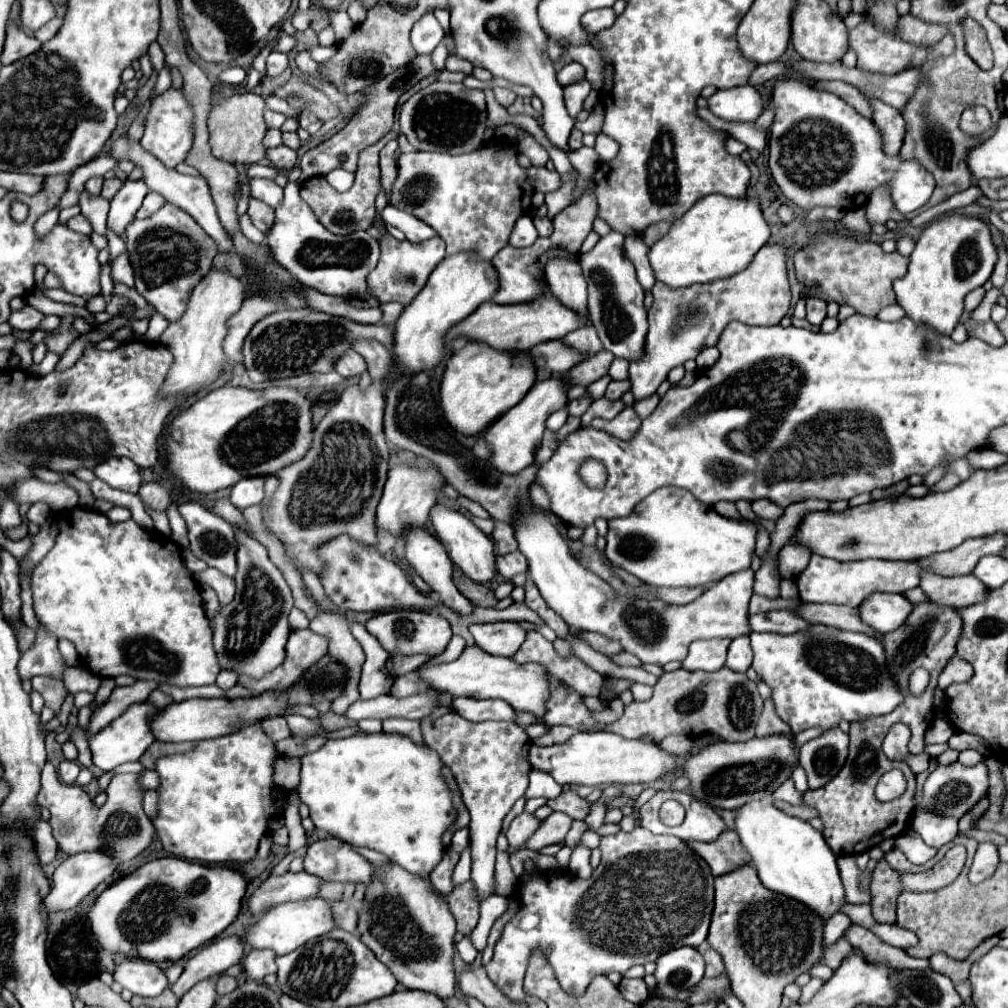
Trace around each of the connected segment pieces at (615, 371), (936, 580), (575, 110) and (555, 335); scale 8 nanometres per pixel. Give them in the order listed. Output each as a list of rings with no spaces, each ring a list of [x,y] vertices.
[[[614,359],[612,365],[610,365],[608,375],[610,375],[612,379],[628,379],[628,361]]]
[[[924,573],[924,581],[920,583],[922,591],[928,593],[928,599],[946,605],[946,607],[966,607],[984,599],[986,587],[976,581],[976,577],[932,577],[932,573]]]
[[[582,79],[578,83],[564,87],[564,101],[566,101],[566,109],[568,109],[570,117],[576,117],[582,111],[584,99],[588,97],[590,91],[592,91],[592,85],[588,79]]]
[[[546,287],[544,293],[528,303],[512,303],[512,305],[498,305],[494,301],[482,303],[472,315],[468,315],[460,325],[456,325],[450,333],[448,339],[456,335],[464,335],[470,341],[484,341],[496,349],[508,349],[508,351],[522,351],[522,349],[532,349],[538,343],[552,341],[552,339],[562,339],[570,331],[576,331],[584,325],[584,317],[580,313],[572,311],[566,305],[560,305],[556,295]]]

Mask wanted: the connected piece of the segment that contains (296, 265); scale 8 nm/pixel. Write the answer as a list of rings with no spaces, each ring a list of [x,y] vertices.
[[[288,181],[284,187],[284,201],[280,209],[276,209],[276,223],[272,231],[266,235],[266,243],[272,249],[272,255],[276,261],[286,267],[302,285],[314,287],[320,293],[328,295],[348,295],[348,293],[366,293],[370,295],[370,289],[366,285],[368,273],[376,267],[380,259],[380,247],[378,239],[374,239],[366,231],[350,233],[348,237],[332,235],[314,215],[314,211],[300,199],[298,195],[300,183]]]

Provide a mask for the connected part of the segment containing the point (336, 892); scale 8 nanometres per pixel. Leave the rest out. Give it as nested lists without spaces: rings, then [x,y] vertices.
[[[324,883],[320,887],[320,897],[324,897],[326,901],[342,901],[344,895],[344,883]]]

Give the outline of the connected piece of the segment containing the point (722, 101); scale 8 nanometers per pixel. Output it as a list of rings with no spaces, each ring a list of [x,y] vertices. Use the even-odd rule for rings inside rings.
[[[742,85],[716,91],[708,99],[708,109],[724,121],[756,121],[762,113],[762,99],[752,85]]]

